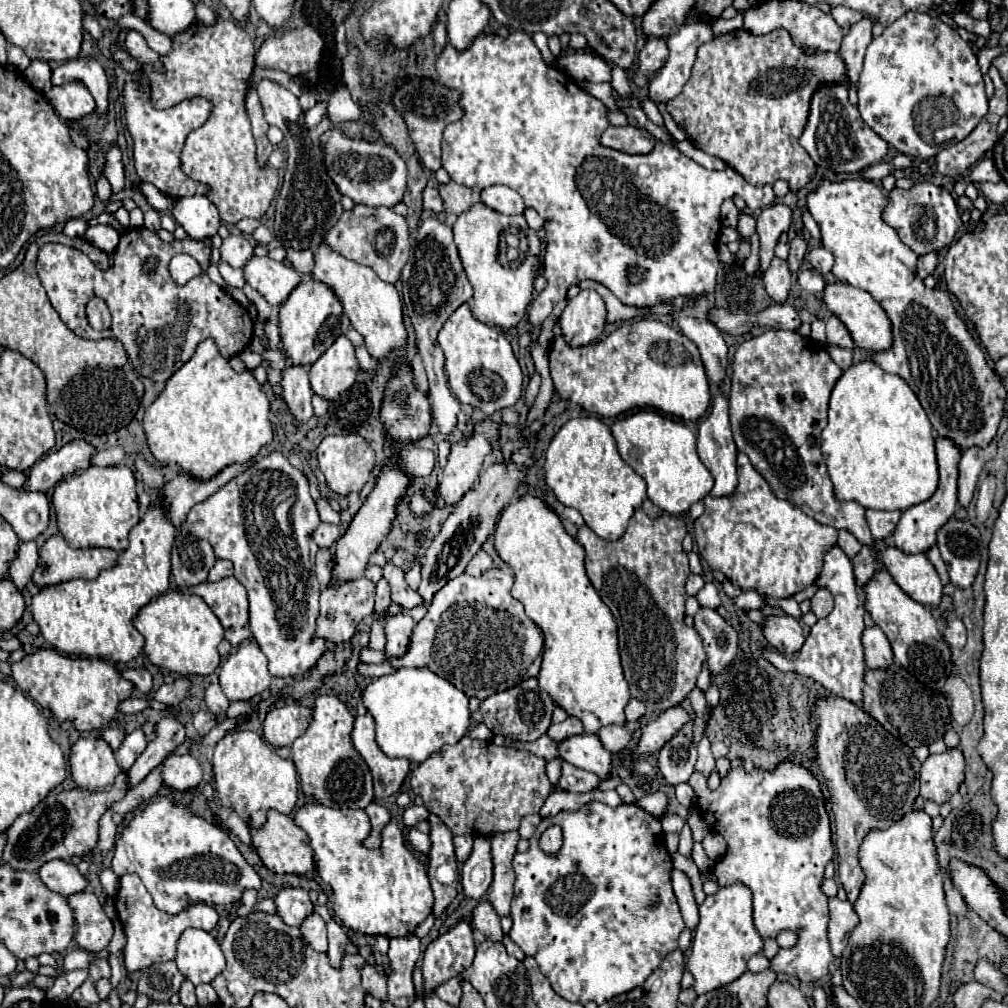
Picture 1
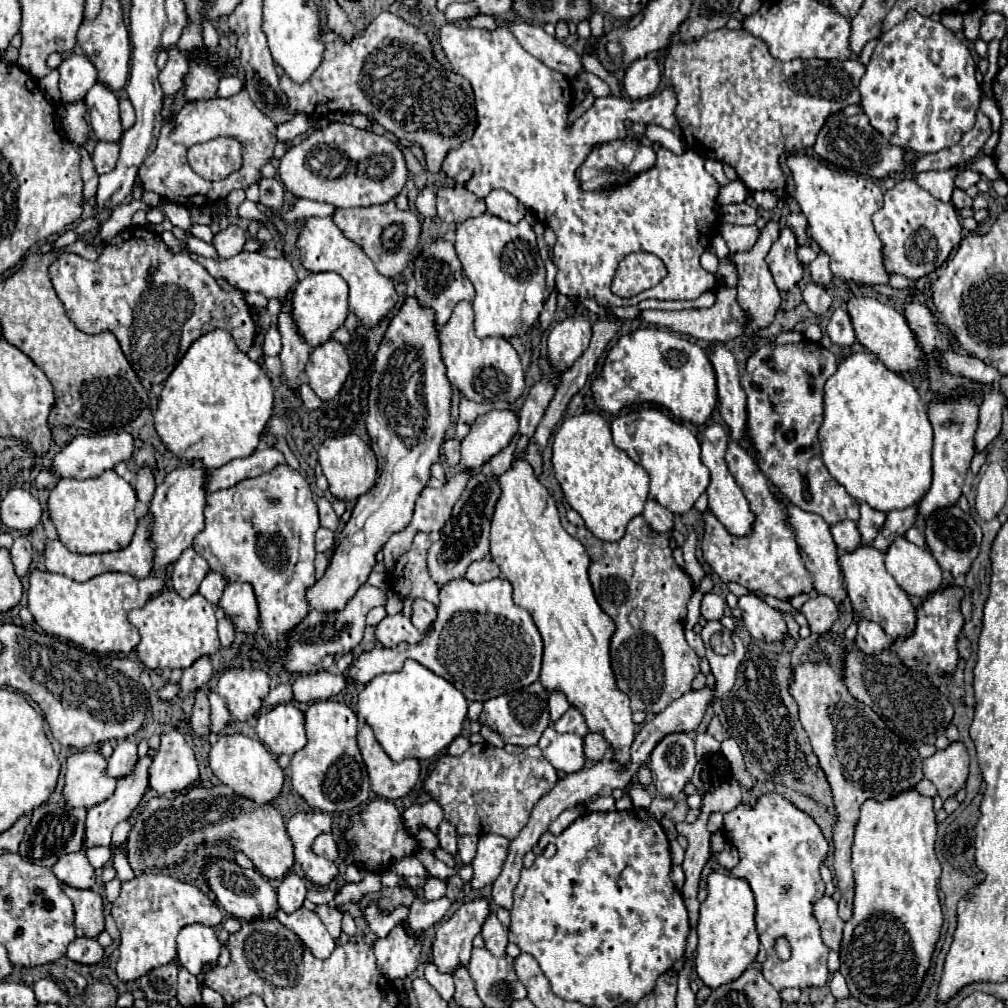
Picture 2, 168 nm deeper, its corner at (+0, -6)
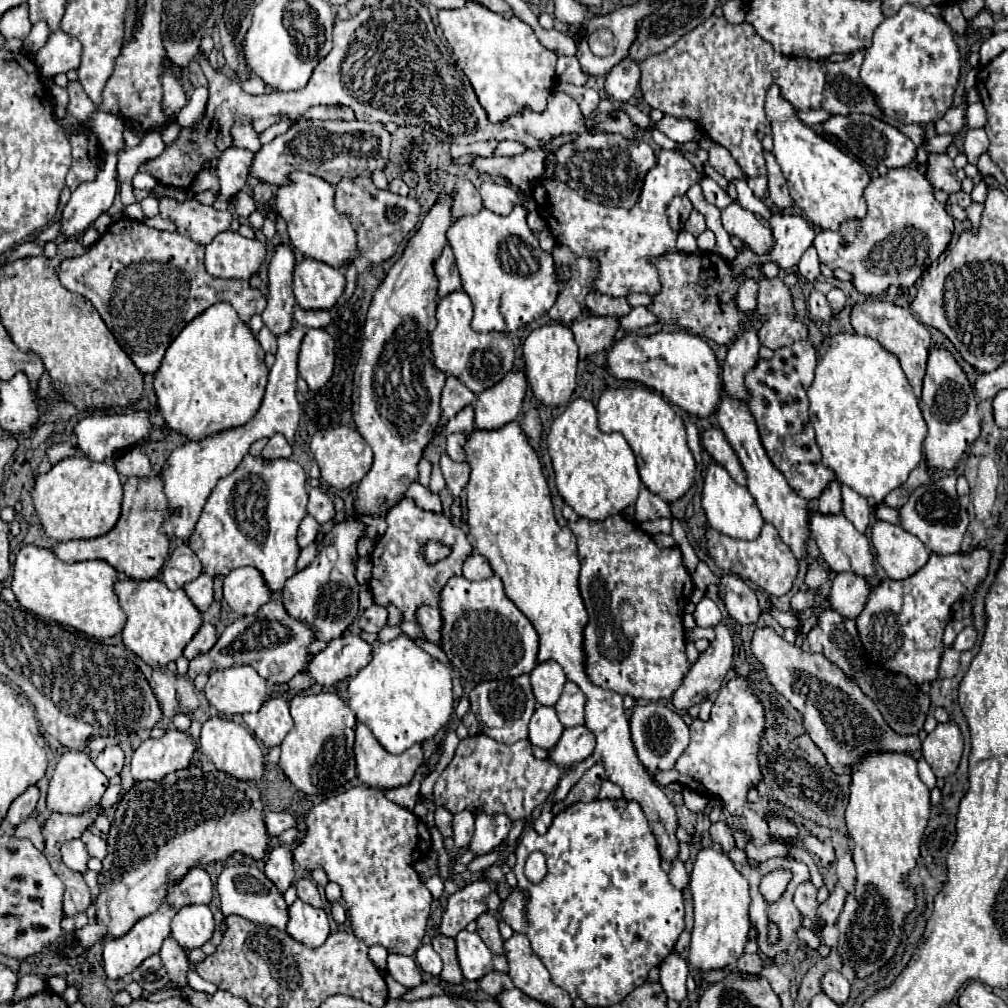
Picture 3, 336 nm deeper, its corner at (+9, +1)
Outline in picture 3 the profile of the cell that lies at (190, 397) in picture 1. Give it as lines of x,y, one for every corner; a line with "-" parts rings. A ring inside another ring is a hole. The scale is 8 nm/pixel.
226,301
214,303
204,313
194,317
182,333
170,343
158,373
154,373
154,389
158,397
158,409
170,429
184,433
188,439
208,437
210,433
220,433
222,429
232,429
234,425
244,425
254,417
258,405
262,403
262,393
268,381
268,367
264,363
264,349
250,331
246,323
240,321
234,307

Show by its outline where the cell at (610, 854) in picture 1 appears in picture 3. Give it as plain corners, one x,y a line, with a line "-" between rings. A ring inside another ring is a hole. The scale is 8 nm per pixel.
596,799
596,801
590,801
590,803
582,803
582,801
580,803
574,803
574,805
570,805
568,809
564,809
562,813
558,813
554,817
552,825
548,827
548,831
544,835
538,835
532,827
524,829
524,833
520,837
520,843
516,847
516,857
518,857
518,863
514,867
514,875
518,879
518,889
512,891
512,895
504,901
502,919
514,931
518,931
518,933
524,931
524,935
530,939
530,945
532,945
534,953
542,959
542,963
550,971
552,981
558,987
562,987
564,991
568,991
572,999
582,999
590,1007
608,1007
608,1005
614,1005
614,1003
622,1001
632,989
636,989
638,985
642,985
646,981
646,977
648,977
648,971
652,967
660,965
668,957
668,953
672,953
676,939
684,931
684,897
682,897
682,891
674,889
670,885
670,881
668,881
668,875
662,871
658,845
654,841
654,835
650,833
650,825
648,825
648,821
646,821
640,805
636,801
630,801
628,803
626,799
604,799
604,801
602,799
-
536,849
544,853
546,865
548,865
548,875
538,885
536,883
530,883
526,879
526,875
524,875
524,861

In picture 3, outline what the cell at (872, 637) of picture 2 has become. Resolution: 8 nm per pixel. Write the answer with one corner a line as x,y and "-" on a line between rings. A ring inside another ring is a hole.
836,573
830,589
830,607
838,609
844,617
856,619
866,603
870,587
864,575
856,573

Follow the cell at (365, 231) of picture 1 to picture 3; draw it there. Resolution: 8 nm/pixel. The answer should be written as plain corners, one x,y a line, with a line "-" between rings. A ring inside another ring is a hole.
370,177
342,179
336,185
336,207
340,213
350,217
358,239
358,253
364,255
370,263
382,263
390,259
420,217
420,203
416,199
378,189

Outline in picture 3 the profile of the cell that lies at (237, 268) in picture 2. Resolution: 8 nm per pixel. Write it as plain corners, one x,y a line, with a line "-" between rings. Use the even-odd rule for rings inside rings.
222,231
206,245
204,265
210,275
222,279
248,279
260,271
266,247
258,239
246,239
236,231

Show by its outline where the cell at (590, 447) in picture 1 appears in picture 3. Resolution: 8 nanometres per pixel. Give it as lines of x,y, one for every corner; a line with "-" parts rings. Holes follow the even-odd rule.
574,399
554,421
548,435
548,453
554,465
558,493
580,517
600,521
622,513
638,499
642,481
634,453
620,433
602,433
598,429
596,407
590,401

